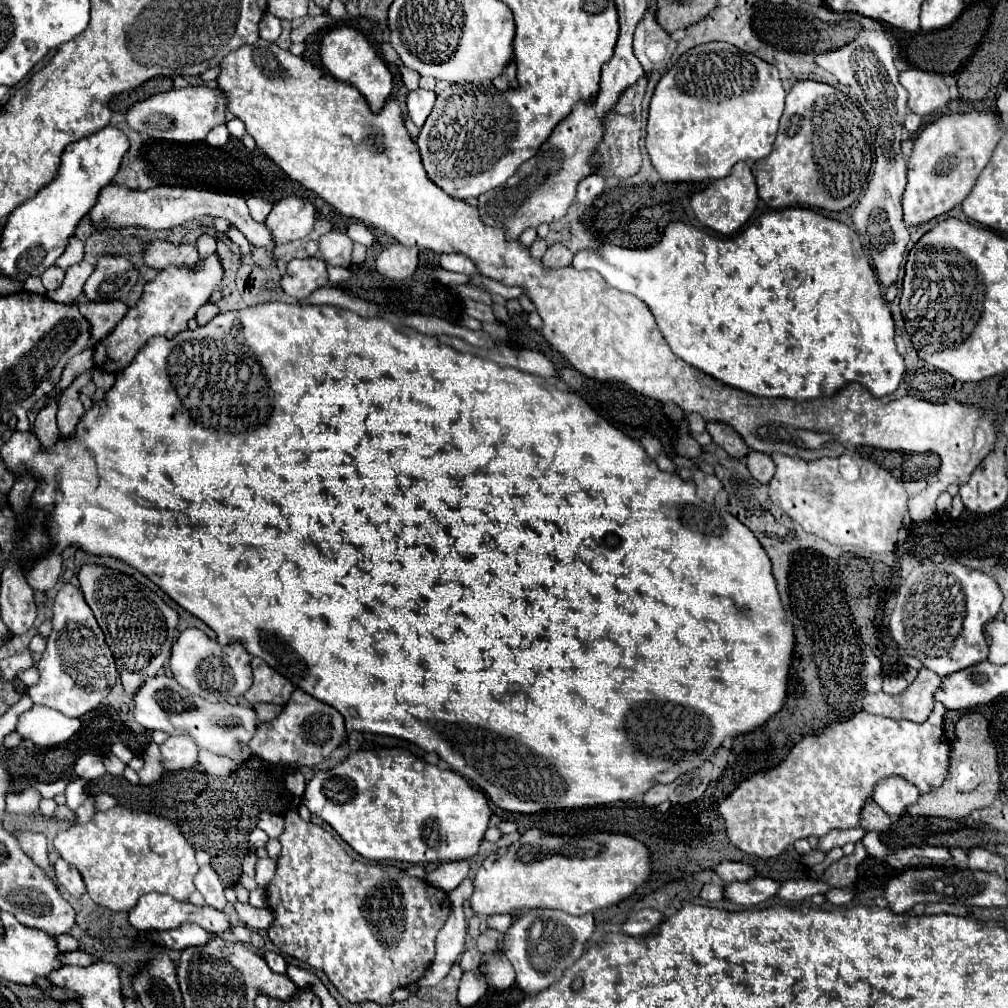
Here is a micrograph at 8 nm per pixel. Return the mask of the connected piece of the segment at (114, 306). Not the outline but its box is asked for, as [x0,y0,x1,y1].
[80,300,128,344]

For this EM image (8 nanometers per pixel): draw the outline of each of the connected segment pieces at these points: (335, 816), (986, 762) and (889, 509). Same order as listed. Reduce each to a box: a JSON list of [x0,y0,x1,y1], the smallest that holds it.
[[300,748,490,862],[908,712,1000,820],[768,450,912,554]]

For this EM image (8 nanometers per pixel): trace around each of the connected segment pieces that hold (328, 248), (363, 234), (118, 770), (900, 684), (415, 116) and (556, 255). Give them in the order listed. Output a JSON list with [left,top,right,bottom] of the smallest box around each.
[[320,232,352,266],[348,222,374,246],[104,756,124,776],[882,676,906,694],[406,88,436,128],[542,242,574,268]]

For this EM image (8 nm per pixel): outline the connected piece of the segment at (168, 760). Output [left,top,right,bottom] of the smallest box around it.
[160,736,200,772]

